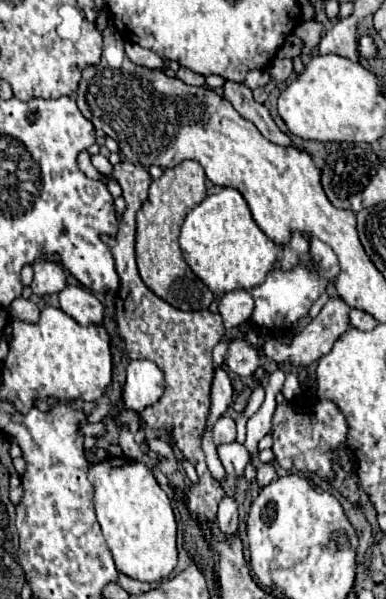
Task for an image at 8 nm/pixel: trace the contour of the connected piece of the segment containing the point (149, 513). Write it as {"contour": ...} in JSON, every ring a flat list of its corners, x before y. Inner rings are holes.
{"contour":[[109,458,91,466,89,482,95,488,93,502,97,520,117,570,141,582,157,582,167,578,177,566,177,524,171,502,151,470,135,460]]}

